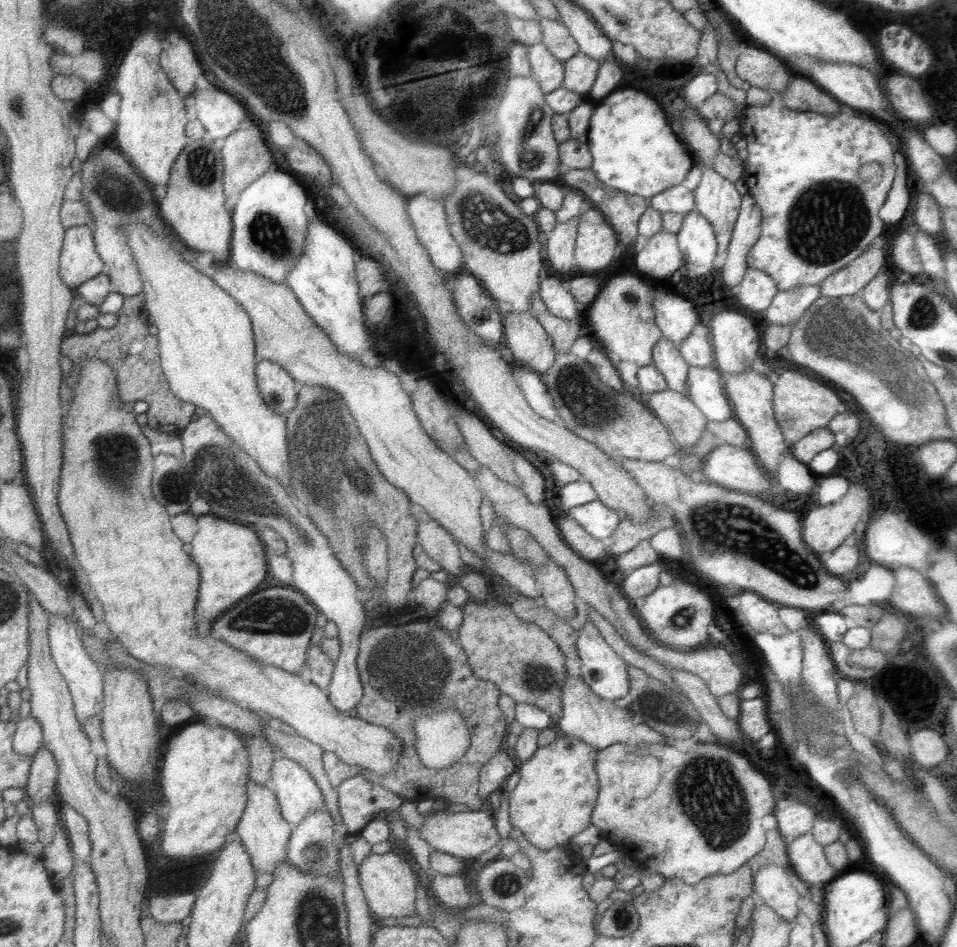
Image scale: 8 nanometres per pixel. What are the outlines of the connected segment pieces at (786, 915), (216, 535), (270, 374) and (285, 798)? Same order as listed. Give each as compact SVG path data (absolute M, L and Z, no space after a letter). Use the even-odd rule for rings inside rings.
M775 864L761 866L753 876L753 892L761 898L767 908L771 908L781 920L793 924L799 908L797 900L801 898L799 882Z
M203 514L197 518L197 534L191 540L189 556L199 568L199 592L197 592L197 606L195 614L199 620L217 618L227 606L241 602L243 596L255 594L261 582L269 580L267 568L267 554L265 546L257 536L257 528L249 524L229 522L215 518L213 514Z
M267 360L257 362L255 378L257 378L257 392L261 400L275 414L281 414L283 418L287 418L297 404L297 392L299 392L297 382L293 382L289 374L281 370L281 366Z
M277 756L273 762L271 788L281 806L281 816L293 828L327 806L315 778L301 764L283 756Z

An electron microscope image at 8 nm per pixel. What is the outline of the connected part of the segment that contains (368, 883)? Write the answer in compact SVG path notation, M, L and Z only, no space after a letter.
M385 852L385 854L369 854L359 864L359 886L363 890L365 902L369 912L377 920L401 920L407 916L415 916L415 876L407 862L403 862L397 854Z

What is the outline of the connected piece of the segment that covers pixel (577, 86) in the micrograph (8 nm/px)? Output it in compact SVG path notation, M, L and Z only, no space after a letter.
M577 52L575 56L563 62L563 68L565 68L565 76L561 88L567 88L577 94L587 94L597 78L599 62L591 60L591 56L587 54Z

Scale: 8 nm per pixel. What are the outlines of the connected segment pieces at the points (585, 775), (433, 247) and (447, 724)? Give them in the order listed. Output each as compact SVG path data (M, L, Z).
M561 736L555 738L551 744L537 748L537 752L517 768L519 784L513 788L513 792L509 792L509 822L513 828L521 830L521 834L533 848L547 852L555 846L565 846L571 842L573 836L591 826L591 812L595 810L595 802L599 796L599 778L595 772L597 752L599 748L589 746L581 738Z
M417 194L407 202L409 220L419 244L427 250L431 264L447 276L453 276L455 270L463 266L463 254L447 230L447 214L443 214L445 206L425 196L429 194Z
M445 708L435 714L417 716L413 720L413 732L415 732L415 752L425 768L449 768L455 762L459 762L467 752L467 748L471 746L469 726L455 708Z

